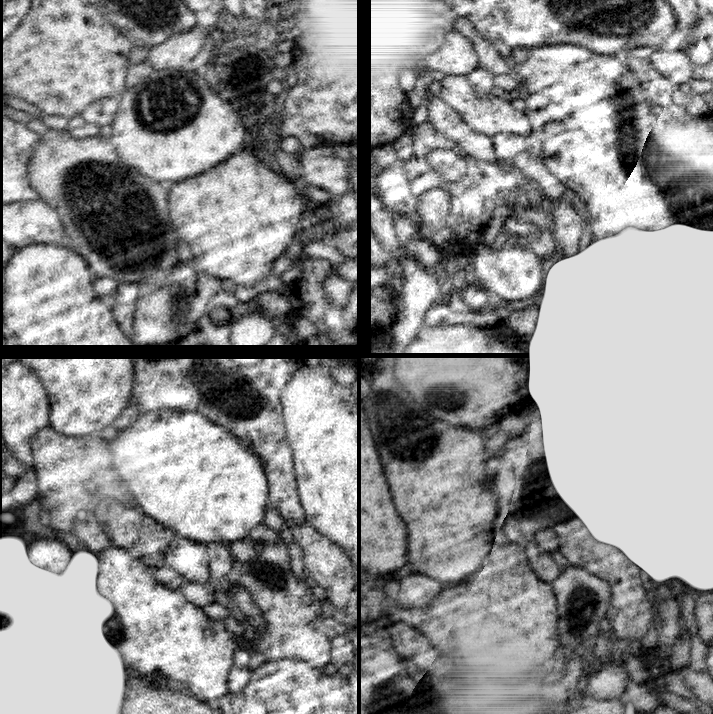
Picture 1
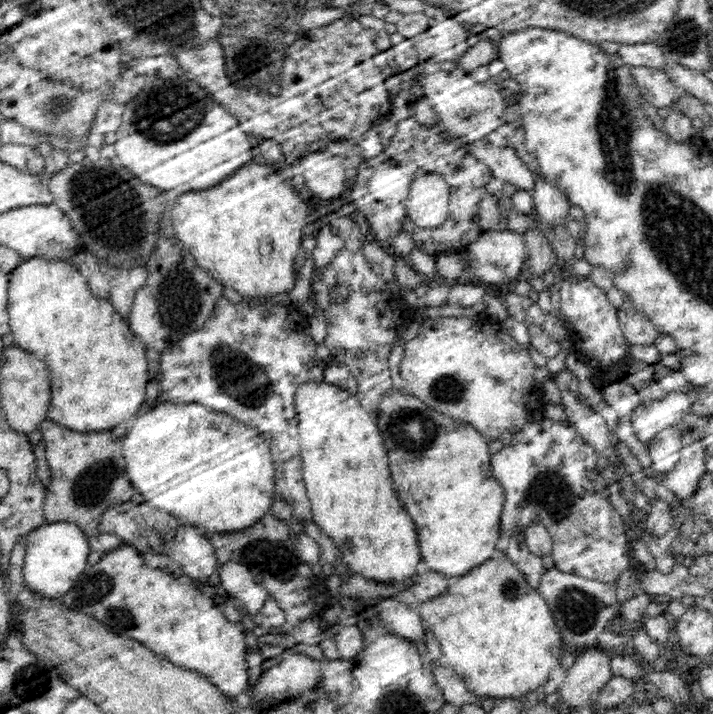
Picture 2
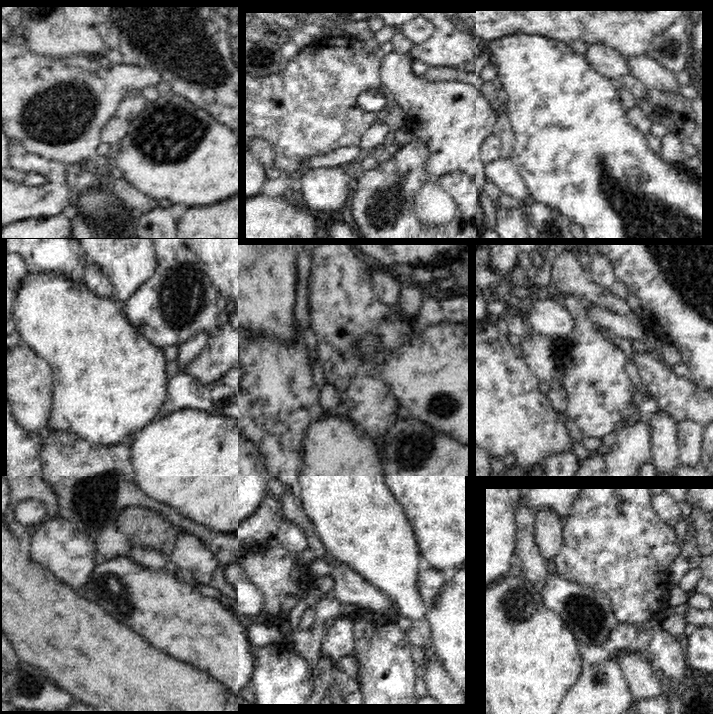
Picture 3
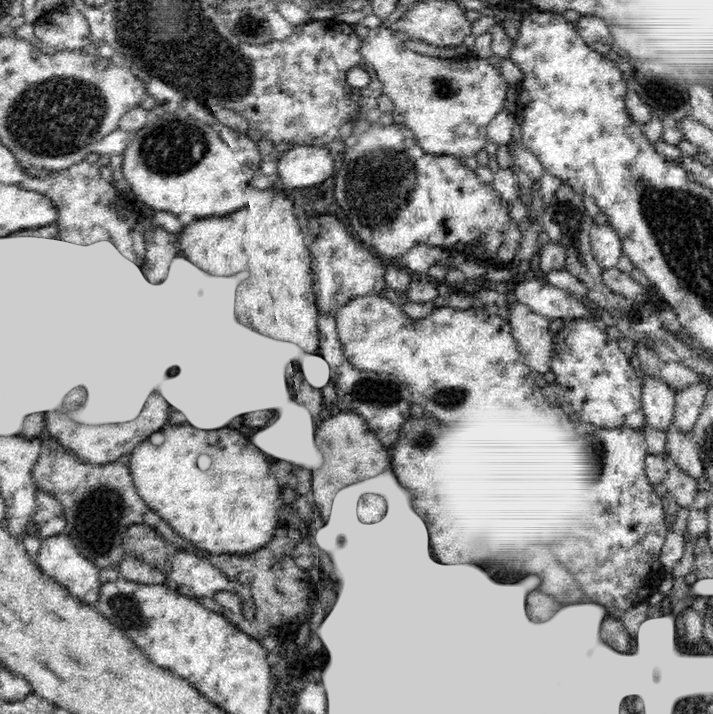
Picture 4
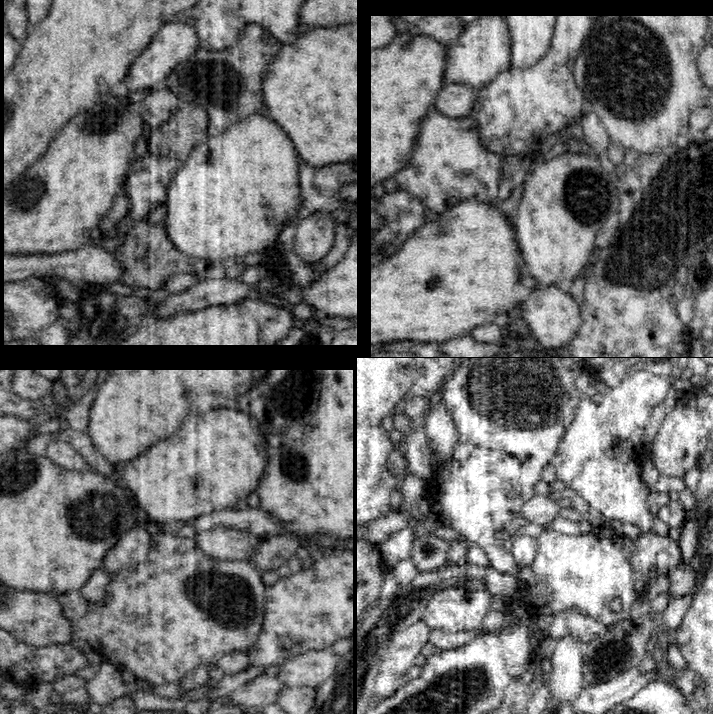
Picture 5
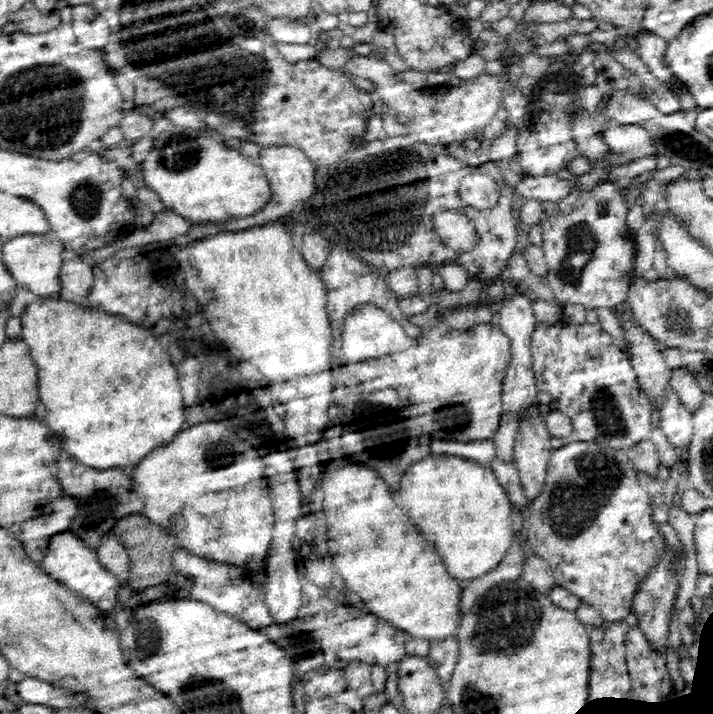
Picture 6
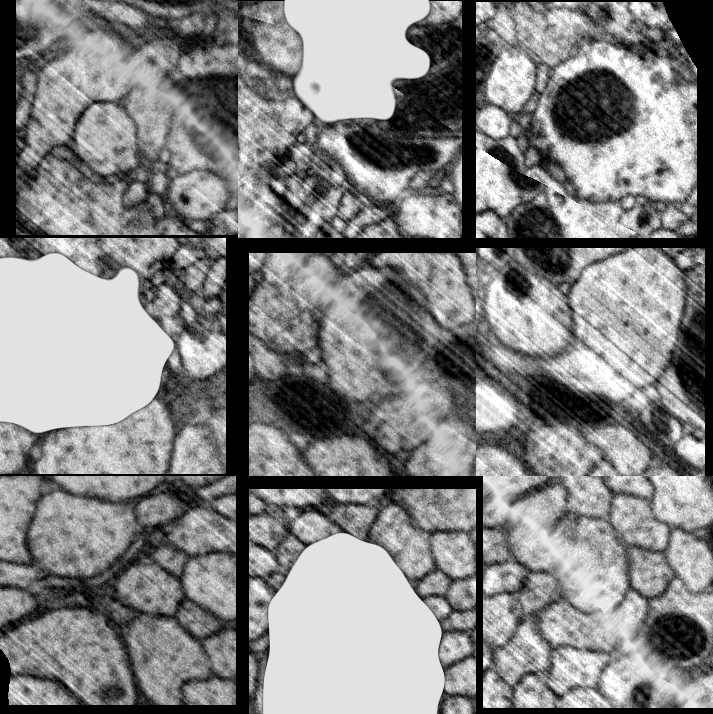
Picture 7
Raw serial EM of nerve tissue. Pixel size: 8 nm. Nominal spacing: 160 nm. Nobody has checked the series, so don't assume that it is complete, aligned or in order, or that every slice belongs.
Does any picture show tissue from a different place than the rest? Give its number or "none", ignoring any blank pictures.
7

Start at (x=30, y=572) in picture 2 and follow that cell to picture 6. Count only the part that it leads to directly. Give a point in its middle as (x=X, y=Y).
(x=68, y=560)

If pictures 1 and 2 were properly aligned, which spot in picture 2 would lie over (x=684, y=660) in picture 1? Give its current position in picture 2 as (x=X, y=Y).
(x=674, y=672)

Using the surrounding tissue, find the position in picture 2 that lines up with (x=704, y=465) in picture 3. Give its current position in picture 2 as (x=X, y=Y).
(x=704, y=458)

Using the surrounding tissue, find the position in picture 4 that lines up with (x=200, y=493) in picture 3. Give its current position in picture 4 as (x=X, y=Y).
(x=201, y=506)

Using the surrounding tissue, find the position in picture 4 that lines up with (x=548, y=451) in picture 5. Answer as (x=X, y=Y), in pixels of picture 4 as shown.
(x=443, y=153)

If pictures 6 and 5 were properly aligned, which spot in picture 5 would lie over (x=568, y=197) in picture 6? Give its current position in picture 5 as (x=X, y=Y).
(x=511, y=573)

